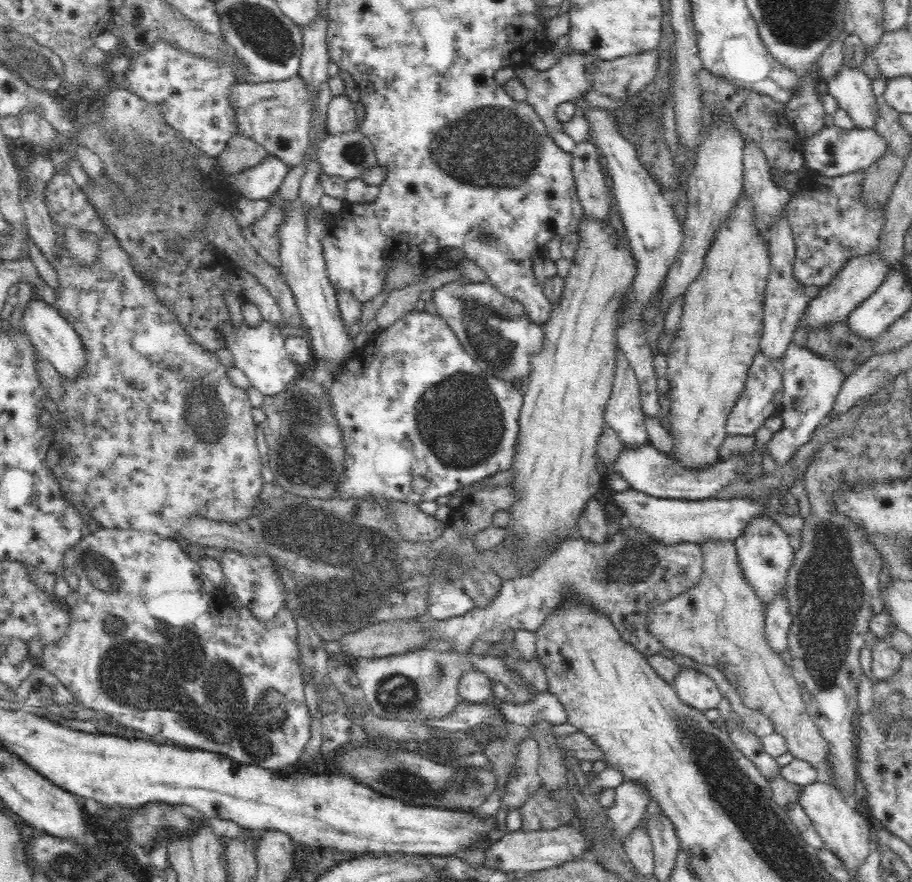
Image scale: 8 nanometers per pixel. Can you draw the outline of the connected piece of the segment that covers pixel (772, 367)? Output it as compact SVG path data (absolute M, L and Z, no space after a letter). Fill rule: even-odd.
M760 350L755 357L751 372L747 376L745 388L732 410L725 416L725 431L732 436L752 436L766 426L766 422L783 412L785 389L780 361L767 350Z

